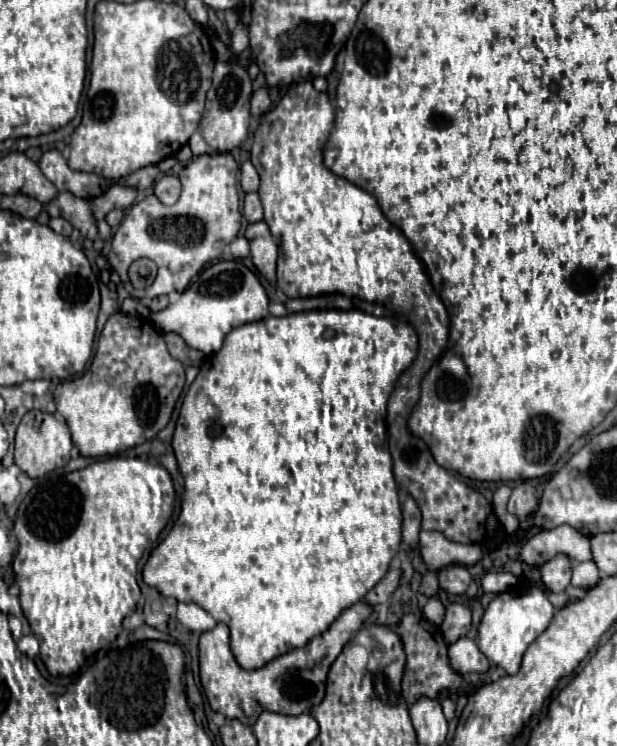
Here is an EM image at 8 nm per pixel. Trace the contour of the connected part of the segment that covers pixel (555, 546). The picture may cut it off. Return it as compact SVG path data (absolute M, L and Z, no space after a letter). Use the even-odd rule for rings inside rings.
M557 526L529 536L521 548L521 560L529 566L541 566L557 554L565 554L571 562L591 560L589 538L571 526Z

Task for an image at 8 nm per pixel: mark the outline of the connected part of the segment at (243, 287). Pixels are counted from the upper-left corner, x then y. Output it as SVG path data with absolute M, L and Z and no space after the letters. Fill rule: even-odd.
M233 260L217 262L205 268L175 304L169 304L165 310L151 314L151 320L159 332L175 332L185 340L189 348L211 356L221 348L229 330L267 316L269 298L259 278L245 264Z

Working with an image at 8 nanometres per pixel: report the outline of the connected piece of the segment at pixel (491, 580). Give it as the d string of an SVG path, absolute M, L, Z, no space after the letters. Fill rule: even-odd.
M487 572L483 578L481 578L481 586L485 592L503 592L511 586L515 586L519 582L517 576L509 574L509 572Z

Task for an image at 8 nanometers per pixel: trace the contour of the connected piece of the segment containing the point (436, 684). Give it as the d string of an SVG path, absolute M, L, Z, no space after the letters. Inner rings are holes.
M405 614L399 624L397 624L397 634L401 638L405 656L407 656L407 666L403 672L403 698L413 704L417 698L427 696L427 698L437 698L437 694L445 688L457 690L463 682L463 676L455 672L449 664L447 658L447 644L443 640L443 634L439 626L431 624L425 618L419 618L415 614Z

